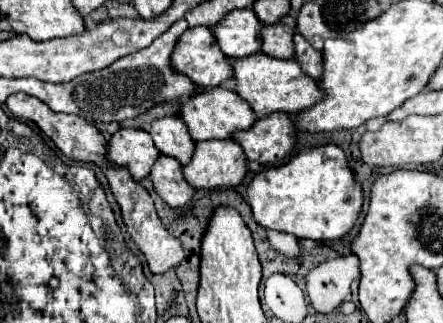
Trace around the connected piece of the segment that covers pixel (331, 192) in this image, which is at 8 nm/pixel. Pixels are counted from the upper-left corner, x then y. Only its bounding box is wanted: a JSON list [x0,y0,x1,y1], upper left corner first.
[246,145,364,241]

